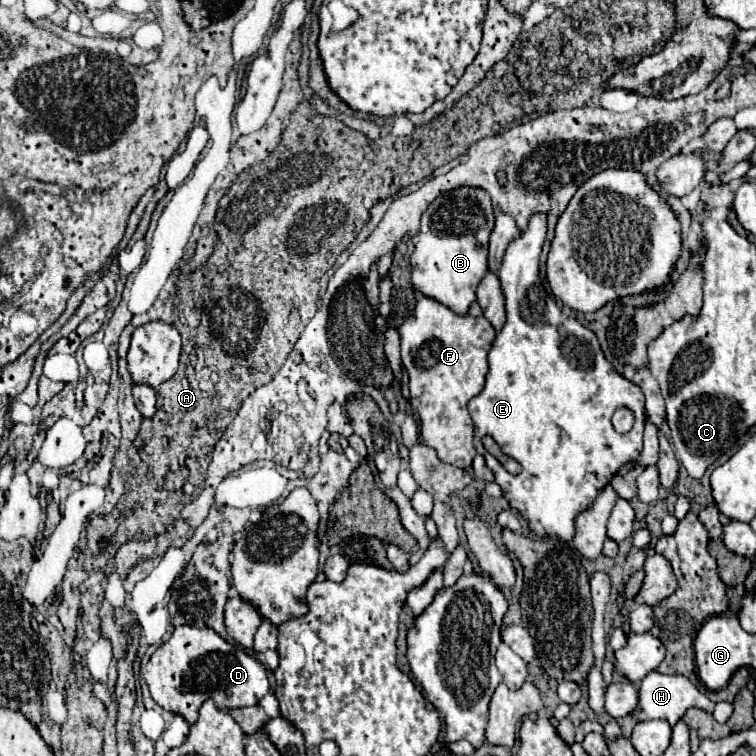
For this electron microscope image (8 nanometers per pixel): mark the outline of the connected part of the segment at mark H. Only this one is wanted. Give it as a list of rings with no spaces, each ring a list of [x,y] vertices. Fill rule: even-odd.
[[[651,671],[639,685],[639,703],[637,707],[631,711],[631,717],[635,721],[645,721],[645,719],[663,719],[669,725],[675,725],[683,713],[691,707],[699,707],[707,713],[713,713],[715,703],[709,701],[701,691],[697,691],[697,687],[683,675],[663,675],[659,671]]]

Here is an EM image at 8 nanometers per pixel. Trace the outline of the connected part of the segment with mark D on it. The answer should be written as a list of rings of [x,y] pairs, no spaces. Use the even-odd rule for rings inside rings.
[[[191,625],[175,627],[171,639],[151,655],[143,669],[143,677],[153,701],[163,709],[181,715],[189,725],[197,721],[199,705],[205,699],[213,699],[217,709],[231,709],[257,705],[259,699],[269,693],[267,671],[259,661],[255,661],[255,657],[229,645],[213,629],[197,629]],[[179,647],[189,647],[183,659]]]

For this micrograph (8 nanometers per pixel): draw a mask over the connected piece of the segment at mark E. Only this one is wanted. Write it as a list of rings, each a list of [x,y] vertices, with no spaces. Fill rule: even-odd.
[[[543,215],[531,217],[527,231],[507,247],[503,257],[497,275],[505,295],[507,321],[489,351],[489,373],[485,389],[469,401],[469,413],[475,425],[475,449],[485,457],[485,463],[493,471],[495,483],[501,487],[503,497],[509,501],[511,509],[517,509],[527,519],[529,529],[539,539],[545,535],[555,535],[561,541],[571,541],[575,535],[577,515],[593,505],[597,493],[617,475],[621,465],[629,463],[641,453],[647,415],[641,387],[615,373],[591,329],[583,325],[567,325],[569,317],[541,285],[537,271],[541,245],[545,241],[545,221],[547,217]],[[619,407],[629,407],[635,411],[635,425],[625,435],[617,433],[611,425],[613,411]],[[483,435],[491,435],[507,457],[521,463],[523,469],[519,475],[507,473],[505,467],[501,467],[501,463],[485,451],[481,445]]]

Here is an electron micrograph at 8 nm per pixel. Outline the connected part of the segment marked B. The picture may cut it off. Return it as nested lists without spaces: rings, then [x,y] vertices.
[[[459,187],[437,197],[421,217],[421,229],[415,239],[415,249],[411,253],[411,283],[415,291],[421,291],[425,297],[447,305],[457,315],[467,315],[469,305],[475,303],[475,289],[487,273],[487,247],[493,223],[495,215],[491,207],[491,197],[483,193],[483,189]]]

